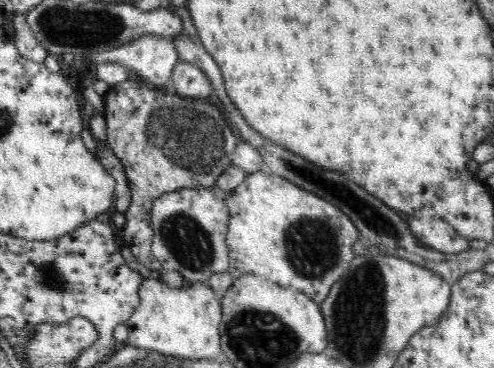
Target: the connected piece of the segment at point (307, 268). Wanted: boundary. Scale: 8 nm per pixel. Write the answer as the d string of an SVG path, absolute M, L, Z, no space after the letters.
M268 169L247 174L237 188L227 193L226 202L229 224L225 242L229 251L228 271L233 278L247 274L259 275L283 288L299 290L307 294L313 302L321 304L329 294L331 286L341 278L341 274L355 258L351 248L361 236L354 222L333 204L323 202L323 198L305 192L303 188L287 182L285 178L279 178Z

